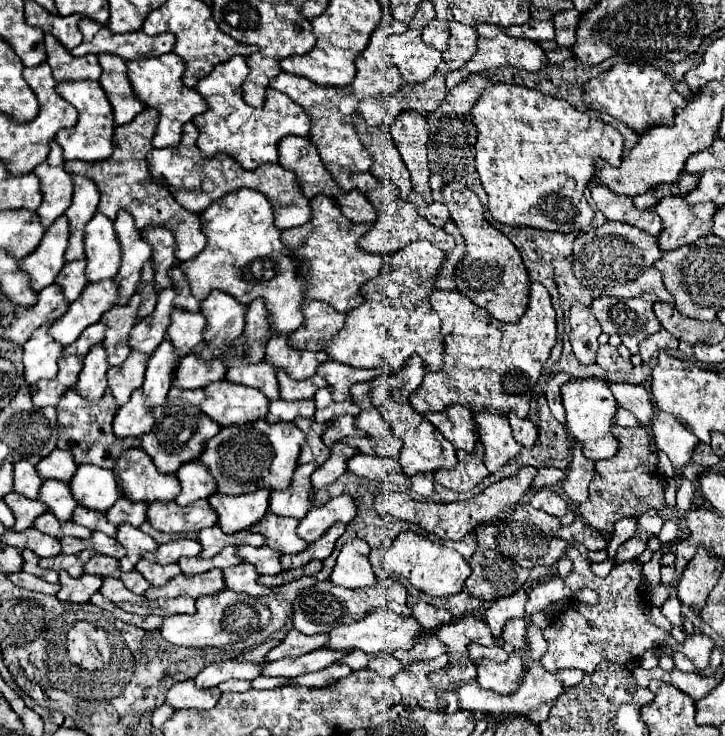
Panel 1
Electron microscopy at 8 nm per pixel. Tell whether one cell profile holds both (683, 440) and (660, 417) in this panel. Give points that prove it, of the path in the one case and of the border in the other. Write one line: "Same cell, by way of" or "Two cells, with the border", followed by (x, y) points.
Same cell, by way of (672, 436)

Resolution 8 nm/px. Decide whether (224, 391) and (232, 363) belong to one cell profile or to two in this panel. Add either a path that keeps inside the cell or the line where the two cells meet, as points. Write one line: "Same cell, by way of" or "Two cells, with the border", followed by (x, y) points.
Two cells, with the border (225, 379), (227, 379), (229, 382), (234, 382), (238, 385), (248, 386), (260, 390), (265, 396), (267, 396), (267, 398), (270, 401)

